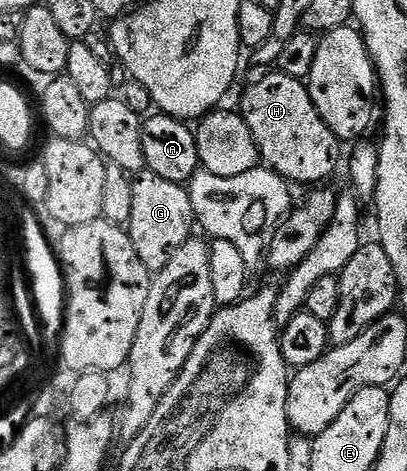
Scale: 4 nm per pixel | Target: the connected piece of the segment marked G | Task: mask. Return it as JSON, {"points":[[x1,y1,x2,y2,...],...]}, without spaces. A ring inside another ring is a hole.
{"points":[[148,170,136,173,133,189,135,195,127,231,135,246,135,254,139,254,139,262,143,262,143,266,155,274,163,270,163,266,171,262,175,250,179,250,179,246,194,235,195,217,189,190,184,184,167,182,167,178,159,178,159,174]]}

